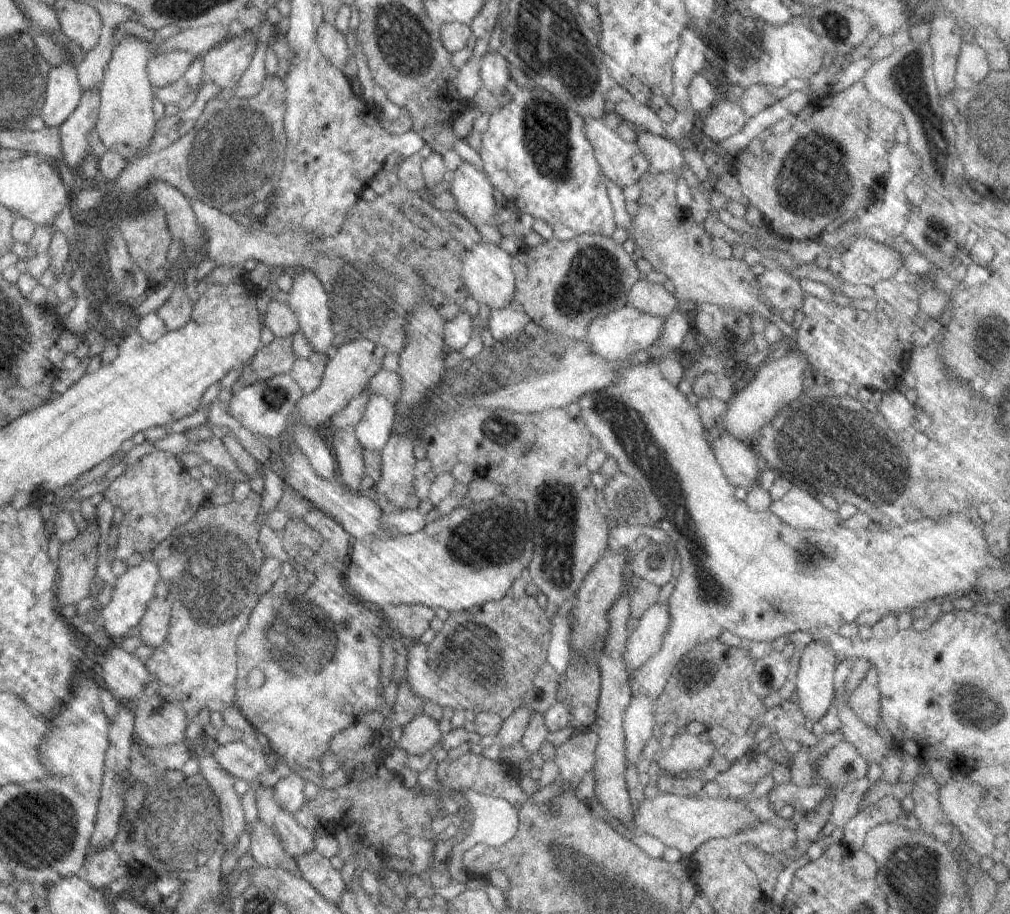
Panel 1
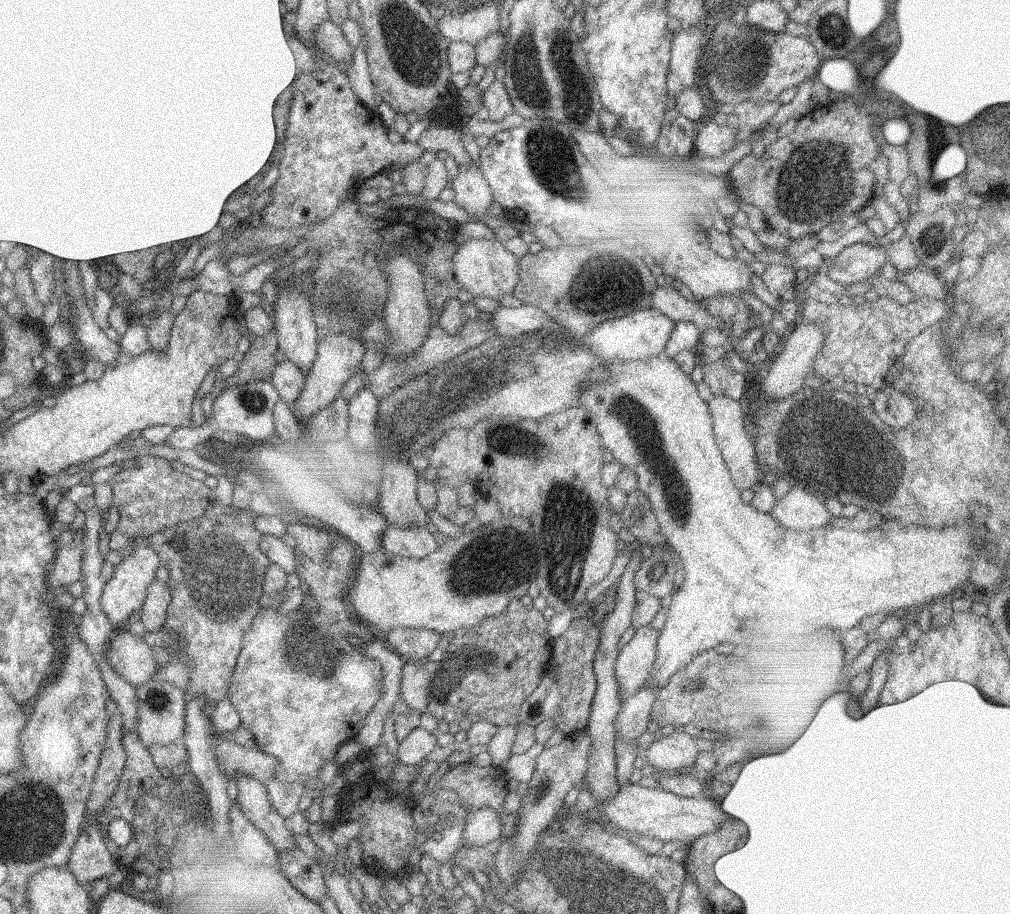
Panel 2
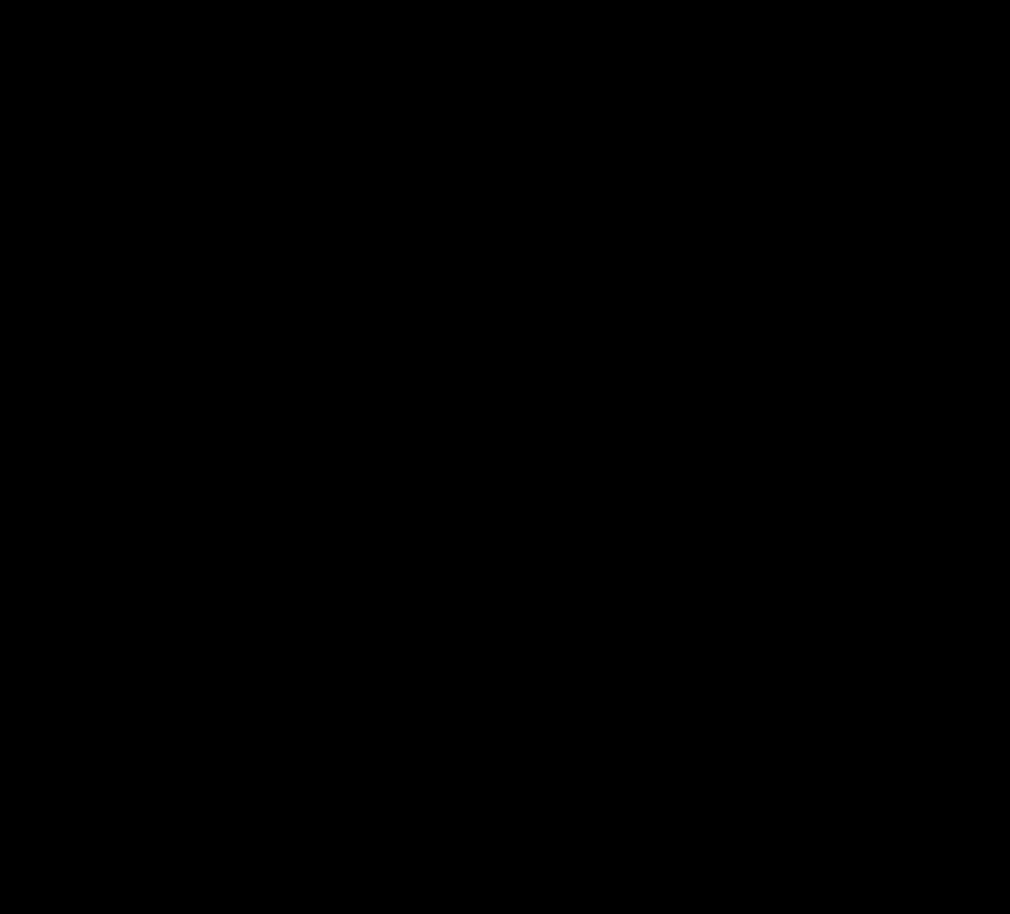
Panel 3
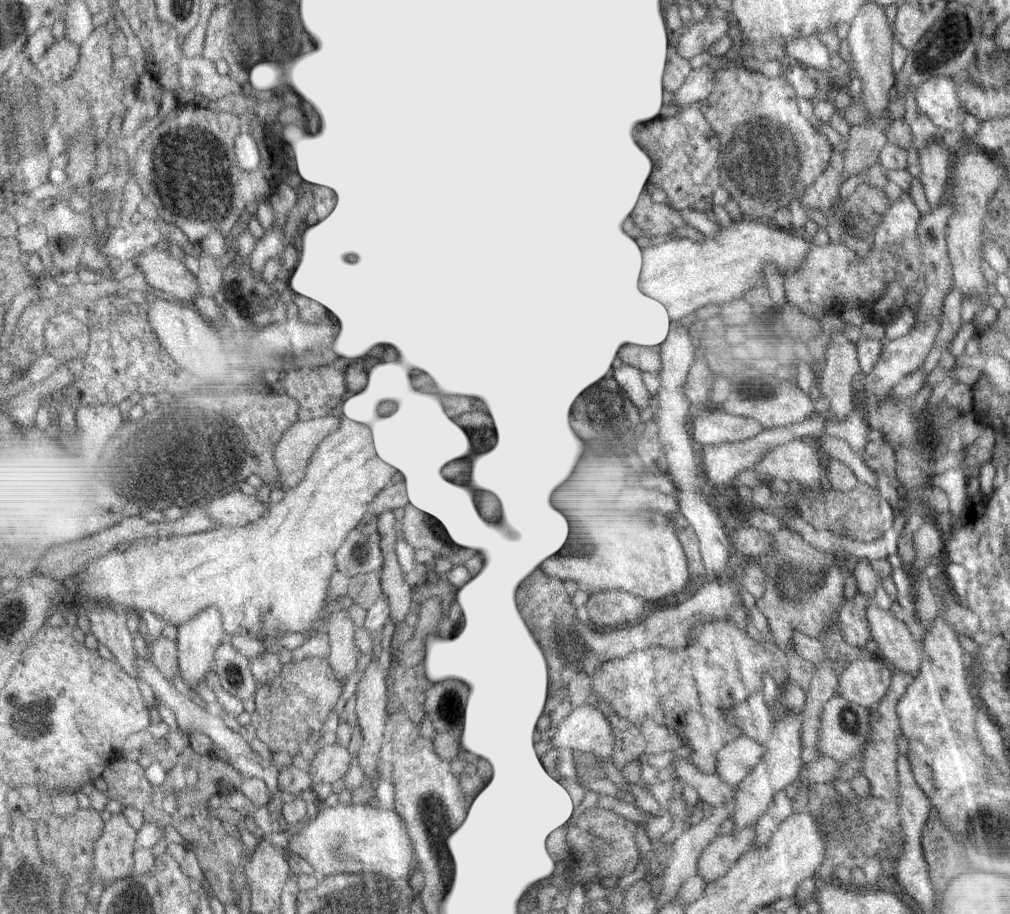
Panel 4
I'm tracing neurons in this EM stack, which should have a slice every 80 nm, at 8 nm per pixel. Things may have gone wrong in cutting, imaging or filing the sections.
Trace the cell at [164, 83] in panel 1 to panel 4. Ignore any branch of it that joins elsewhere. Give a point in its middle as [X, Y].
[810, 52]

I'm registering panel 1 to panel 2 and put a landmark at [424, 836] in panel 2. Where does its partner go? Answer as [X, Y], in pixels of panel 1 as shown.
[438, 829]

